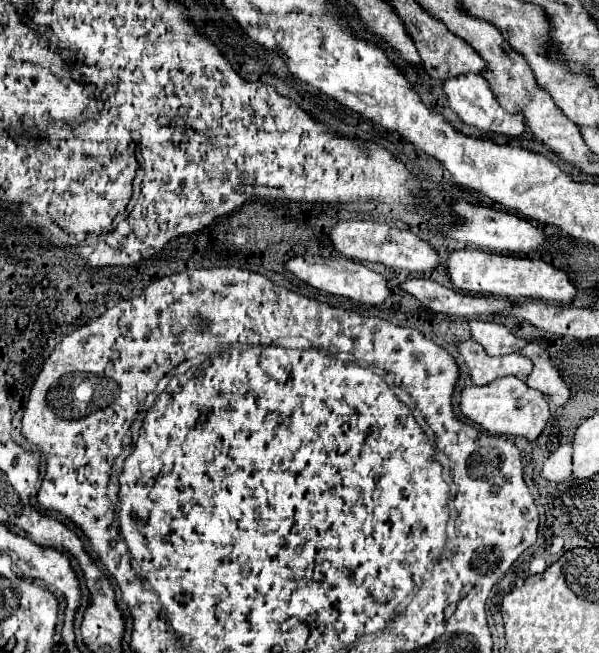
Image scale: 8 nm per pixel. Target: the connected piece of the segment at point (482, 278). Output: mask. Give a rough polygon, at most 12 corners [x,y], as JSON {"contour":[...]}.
{"contour":[[451,252],[465,292],[571,304],[567,272],[543,260]]}

